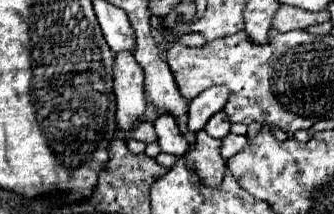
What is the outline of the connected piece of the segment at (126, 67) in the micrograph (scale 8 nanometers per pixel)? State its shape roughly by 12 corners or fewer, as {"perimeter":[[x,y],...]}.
{"perimeter":[[129,52],[113,58],[117,124],[131,130],[147,100],[143,70]]}

